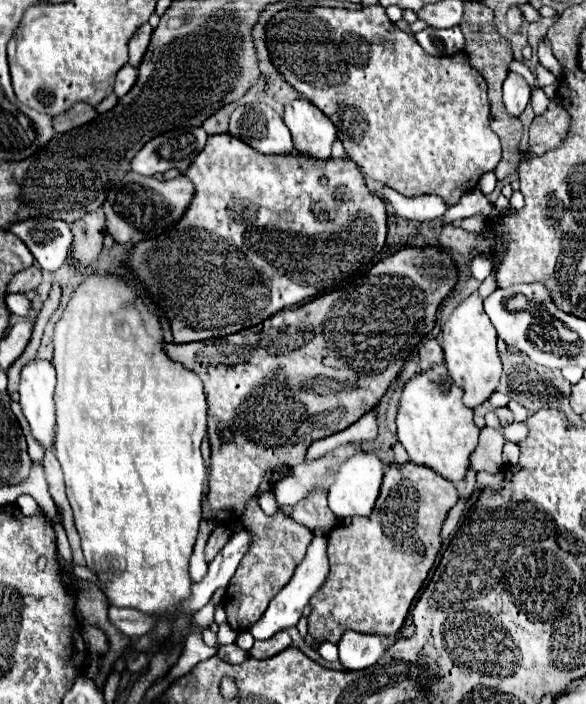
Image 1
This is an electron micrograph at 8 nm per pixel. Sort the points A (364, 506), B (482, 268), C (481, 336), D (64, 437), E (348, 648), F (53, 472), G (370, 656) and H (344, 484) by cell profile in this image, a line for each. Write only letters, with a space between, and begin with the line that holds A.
A H
B
C
D
E G
F

